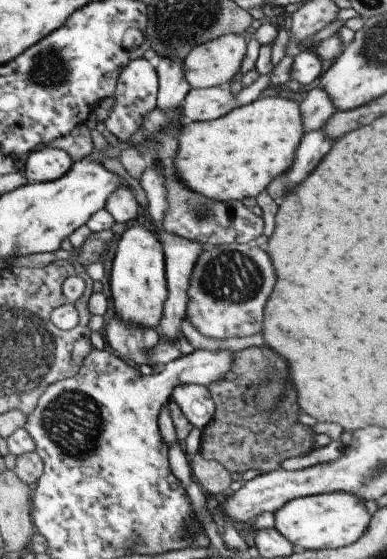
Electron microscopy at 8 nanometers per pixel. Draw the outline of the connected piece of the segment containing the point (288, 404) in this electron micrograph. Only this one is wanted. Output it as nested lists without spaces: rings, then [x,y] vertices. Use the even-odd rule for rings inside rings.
[[[268,345],[259,347],[248,347],[242,351],[234,352],[235,365],[234,371],[228,373],[224,379],[215,382],[209,386],[210,392],[213,394],[215,402],[215,417],[205,429],[202,430],[202,437],[200,439],[200,450],[204,458],[207,460],[217,460],[232,474],[234,472],[248,472],[248,470],[258,470],[258,472],[271,473],[282,468],[282,462],[294,456],[306,456],[314,450],[314,442],[316,442],[316,432],[311,430],[311,426],[298,422],[298,414],[302,411],[298,406],[298,398],[296,398],[296,389],[290,390],[290,396],[284,396],[284,400],[280,402],[275,409],[276,412],[260,413],[255,403],[255,394],[261,385],[261,382],[266,380],[270,374],[288,372],[288,360],[282,358],[280,354],[276,354],[274,350],[270,350]]]

